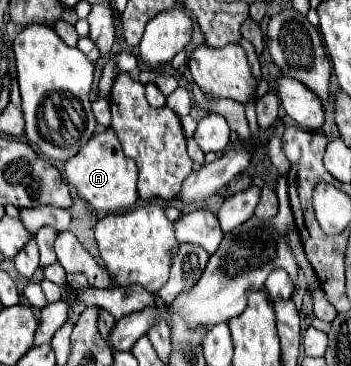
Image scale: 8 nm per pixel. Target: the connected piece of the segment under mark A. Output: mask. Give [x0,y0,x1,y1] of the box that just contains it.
[65,128,137,212]

